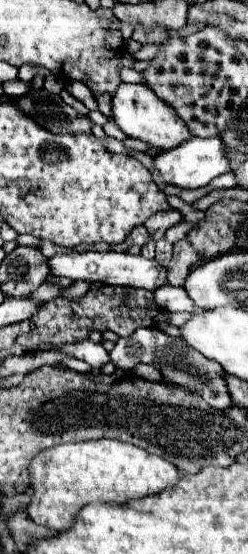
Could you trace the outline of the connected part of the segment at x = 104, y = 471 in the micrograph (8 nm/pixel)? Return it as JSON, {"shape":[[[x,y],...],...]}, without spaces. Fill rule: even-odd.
{"shape":[[[89,440],[69,442],[43,450],[31,462],[31,498],[29,516],[33,522],[63,532],[73,526],[79,510],[93,502],[127,504],[129,500],[159,494],[177,486],[177,468],[161,456],[149,454],[121,440]]]}

